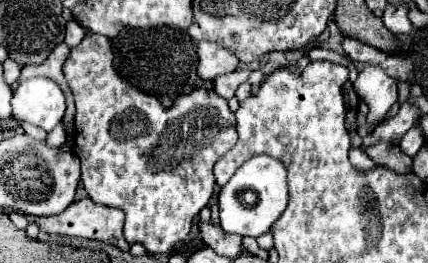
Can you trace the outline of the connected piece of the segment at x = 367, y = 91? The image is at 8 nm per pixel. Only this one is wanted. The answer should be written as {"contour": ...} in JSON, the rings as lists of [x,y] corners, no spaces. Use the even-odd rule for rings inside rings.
{"contour":[[[366,65],[354,81],[354,89],[362,101],[370,101],[372,123],[380,121],[398,99],[396,79],[386,75],[378,65]]]}

